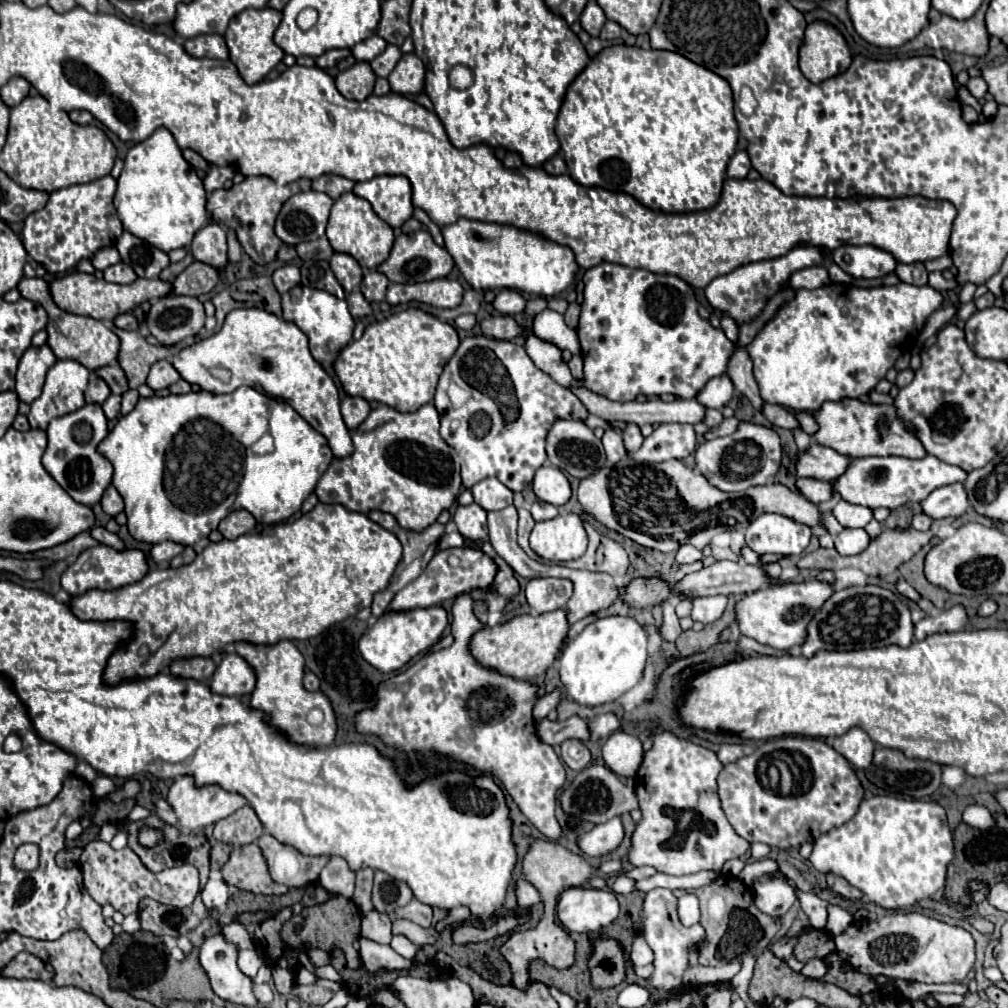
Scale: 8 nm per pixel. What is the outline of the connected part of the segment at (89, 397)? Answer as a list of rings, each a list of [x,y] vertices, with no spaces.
[[[91,380],[89,382],[89,388],[85,390],[85,400],[87,404],[103,404],[107,398],[109,398],[111,390],[109,386],[105,384],[105,380]]]

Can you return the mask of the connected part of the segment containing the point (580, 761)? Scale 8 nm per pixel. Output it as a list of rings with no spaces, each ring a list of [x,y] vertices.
[[[565,740],[561,744],[561,758],[575,772],[583,770],[591,762],[591,754],[581,740]]]

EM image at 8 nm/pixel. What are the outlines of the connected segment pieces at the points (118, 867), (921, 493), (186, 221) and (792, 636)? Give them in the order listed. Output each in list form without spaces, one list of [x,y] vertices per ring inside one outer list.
[[[103,840],[89,842],[83,848],[79,864],[81,864],[79,868],[83,874],[83,884],[85,884],[87,892],[91,894],[91,898],[101,906],[111,904],[121,914],[135,914],[137,904],[143,896],[149,896],[161,904],[181,908],[181,906],[189,906],[195,900],[195,896],[199,894],[199,874],[197,874],[195,866],[183,864],[179,868],[153,874],[143,866],[139,856],[131,848],[113,850]]]
[[[927,454],[921,460],[901,458],[901,456],[869,456],[869,458],[855,458],[847,472],[833,482],[835,494],[839,494],[843,500],[851,504],[861,504],[869,508],[897,508],[907,502],[921,502],[927,498],[935,488],[953,484],[953,482],[965,482],[967,474],[959,470],[957,466],[949,466],[945,462],[939,462],[935,456]]]
[[[167,128],[155,130],[147,140],[135,144],[127,152],[113,204],[117,218],[127,232],[163,252],[189,246],[195,232],[207,222],[207,194],[203,180],[183,158],[181,148]]]
[[[819,580],[763,588],[743,596],[743,600],[737,602],[735,608],[737,624],[745,636],[755,638],[757,642],[773,646],[777,650],[801,646],[807,640],[807,626],[811,618],[815,616],[815,612],[823,608],[823,602],[827,602],[831,594],[833,594],[833,586],[829,582],[819,582]]]

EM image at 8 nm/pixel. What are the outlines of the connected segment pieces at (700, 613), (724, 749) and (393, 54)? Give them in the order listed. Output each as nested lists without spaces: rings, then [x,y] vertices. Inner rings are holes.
[[[707,596],[707,598],[695,598],[693,600],[693,612],[691,618],[695,622],[715,622],[721,618],[727,606],[727,596]]]
[[[721,744],[717,756],[719,756],[719,760],[723,764],[729,764],[729,762],[735,762],[735,760],[743,758],[745,756],[745,748],[741,744]]]
[[[389,44],[389,46],[385,48],[385,52],[379,54],[377,58],[373,58],[369,64],[371,64],[371,68],[373,68],[373,72],[375,72],[377,76],[387,78],[387,76],[391,74],[391,70],[395,68],[395,64],[399,62],[399,58],[401,58],[399,46],[391,46],[391,44]]]

